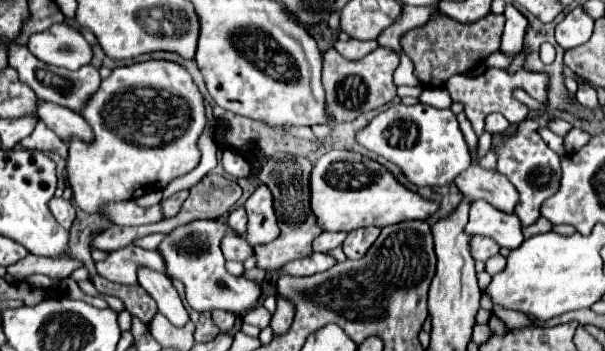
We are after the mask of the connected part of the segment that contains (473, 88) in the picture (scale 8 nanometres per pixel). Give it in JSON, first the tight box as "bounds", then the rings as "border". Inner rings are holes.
{"bounds":[445,67,549,137],"border":[[[489,67],[481,77],[451,77],[445,87],[449,89],[453,101],[459,101],[465,105],[465,115],[471,121],[475,133],[481,137],[483,127],[485,127],[485,117],[489,113],[501,113],[510,123],[525,121],[529,109],[527,109],[527,105],[523,105],[521,101],[517,101],[513,97],[513,91],[523,89],[527,95],[531,95],[539,103],[545,103],[547,101],[547,89],[549,89],[549,77],[545,73],[527,71],[525,67],[517,69],[515,73],[509,73],[507,69]]]}

